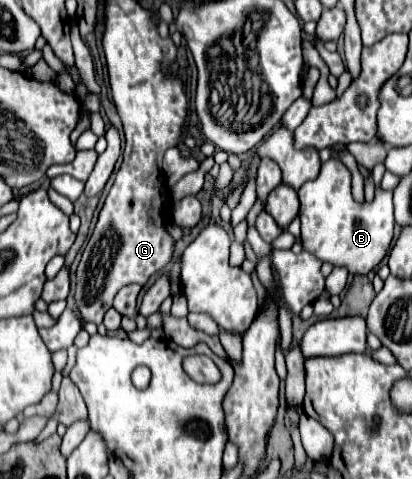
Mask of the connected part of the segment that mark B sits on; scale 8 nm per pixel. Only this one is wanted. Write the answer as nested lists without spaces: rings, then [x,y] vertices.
[[[327,160],[321,166],[319,176],[299,188],[303,248],[319,256],[323,262],[347,266],[351,274],[367,274],[373,278],[373,268],[387,254],[387,248],[393,240],[395,225],[393,192],[380,187],[385,171],[383,163],[377,164],[372,170],[375,200],[371,204],[357,204],[351,193],[352,176],[347,166],[339,160]]]

